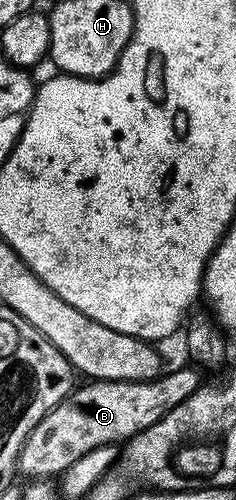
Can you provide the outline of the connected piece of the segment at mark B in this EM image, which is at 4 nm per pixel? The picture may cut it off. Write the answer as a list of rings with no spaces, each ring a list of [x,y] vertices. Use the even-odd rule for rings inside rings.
[[[187,367],[177,376],[165,371],[159,378],[146,382],[94,380],[84,382],[81,388],[79,385],[61,404],[54,406],[54,410],[34,426],[34,430],[30,430],[16,458],[17,473],[21,477],[28,476],[24,478],[29,481],[59,477],[74,461],[94,449],[119,445],[154,426],[154,422],[170,414],[178,402],[186,402],[186,398],[200,388],[202,377],[196,373],[199,371],[195,367]]]

